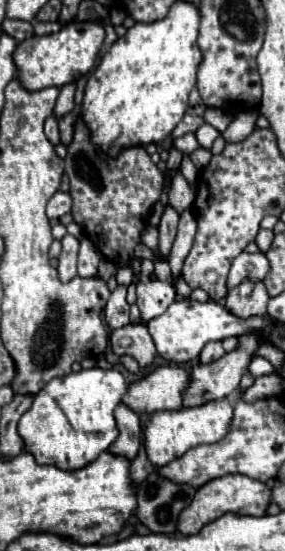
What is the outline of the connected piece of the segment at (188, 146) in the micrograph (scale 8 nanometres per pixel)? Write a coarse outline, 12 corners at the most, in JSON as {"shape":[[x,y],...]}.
{"shape":[[195,134],[173,140],[179,152],[191,154],[199,148]]}

